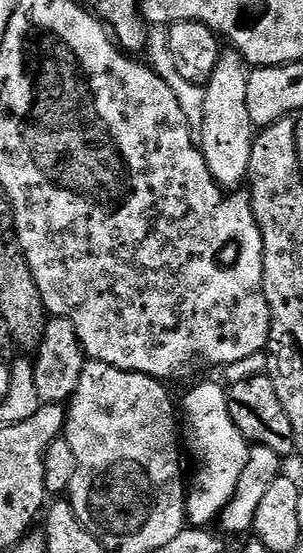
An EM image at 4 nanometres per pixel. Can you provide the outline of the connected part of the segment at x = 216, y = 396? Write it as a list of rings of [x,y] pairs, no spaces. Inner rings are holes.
[[[213,381],[197,385],[185,397],[183,409],[183,429],[189,432],[187,445],[193,448],[193,457],[197,460],[197,474],[192,474],[191,484],[185,499],[185,515],[188,524],[193,527],[209,527],[220,518],[221,513],[231,503],[235,487],[239,487],[239,475],[247,467],[251,448],[250,442],[235,427],[229,410],[229,394],[226,386]]]

